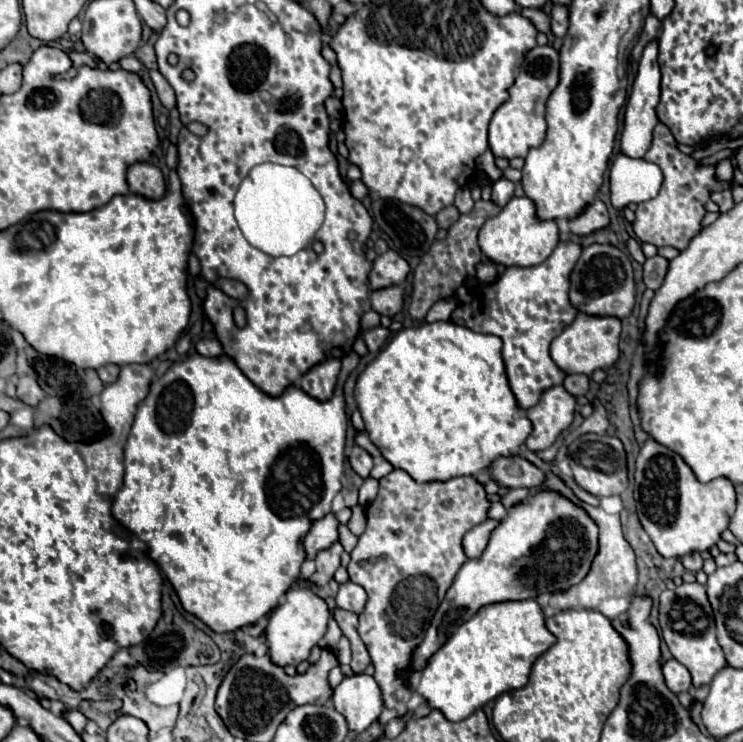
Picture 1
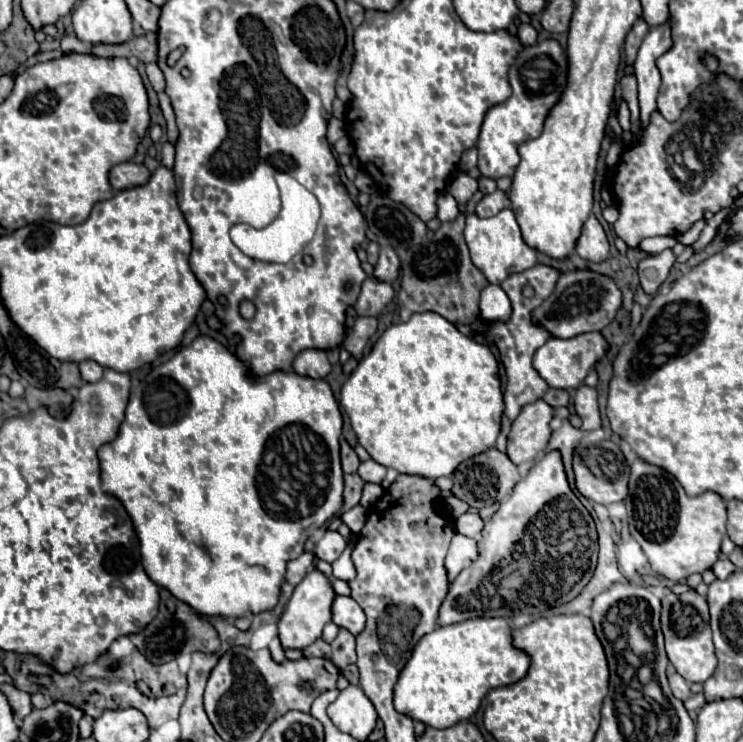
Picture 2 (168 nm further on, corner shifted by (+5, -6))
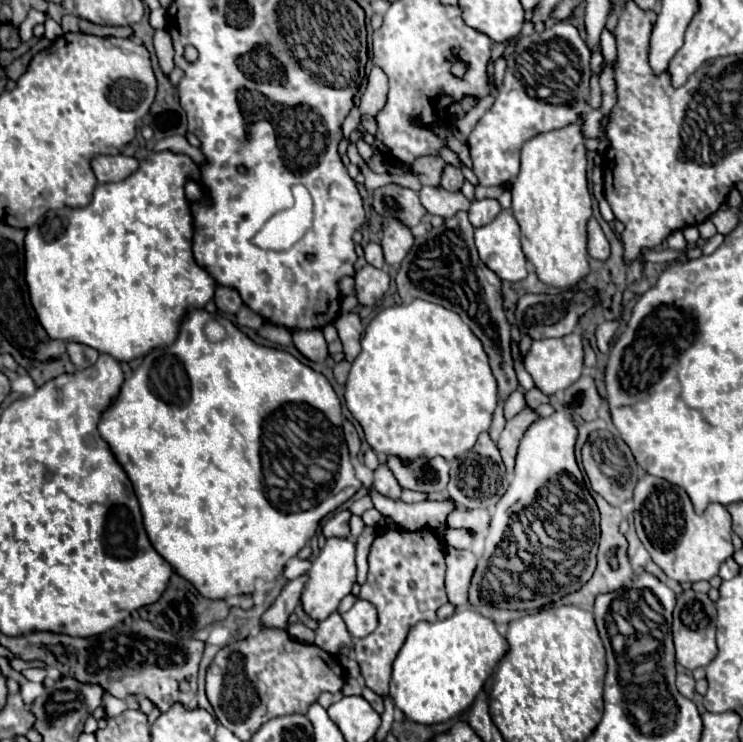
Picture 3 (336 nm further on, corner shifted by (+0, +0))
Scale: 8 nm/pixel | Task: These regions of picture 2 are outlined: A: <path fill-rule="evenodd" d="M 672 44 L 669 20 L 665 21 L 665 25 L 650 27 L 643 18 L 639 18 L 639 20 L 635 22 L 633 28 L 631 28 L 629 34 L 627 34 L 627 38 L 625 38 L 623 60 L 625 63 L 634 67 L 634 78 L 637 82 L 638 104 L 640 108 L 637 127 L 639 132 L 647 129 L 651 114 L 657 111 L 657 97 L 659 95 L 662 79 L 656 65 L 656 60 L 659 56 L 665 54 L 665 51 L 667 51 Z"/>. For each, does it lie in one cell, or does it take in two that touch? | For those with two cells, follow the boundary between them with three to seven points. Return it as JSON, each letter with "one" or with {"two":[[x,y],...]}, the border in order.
{"A":{"two":[[650,27],[636,51],[632,64]]}}

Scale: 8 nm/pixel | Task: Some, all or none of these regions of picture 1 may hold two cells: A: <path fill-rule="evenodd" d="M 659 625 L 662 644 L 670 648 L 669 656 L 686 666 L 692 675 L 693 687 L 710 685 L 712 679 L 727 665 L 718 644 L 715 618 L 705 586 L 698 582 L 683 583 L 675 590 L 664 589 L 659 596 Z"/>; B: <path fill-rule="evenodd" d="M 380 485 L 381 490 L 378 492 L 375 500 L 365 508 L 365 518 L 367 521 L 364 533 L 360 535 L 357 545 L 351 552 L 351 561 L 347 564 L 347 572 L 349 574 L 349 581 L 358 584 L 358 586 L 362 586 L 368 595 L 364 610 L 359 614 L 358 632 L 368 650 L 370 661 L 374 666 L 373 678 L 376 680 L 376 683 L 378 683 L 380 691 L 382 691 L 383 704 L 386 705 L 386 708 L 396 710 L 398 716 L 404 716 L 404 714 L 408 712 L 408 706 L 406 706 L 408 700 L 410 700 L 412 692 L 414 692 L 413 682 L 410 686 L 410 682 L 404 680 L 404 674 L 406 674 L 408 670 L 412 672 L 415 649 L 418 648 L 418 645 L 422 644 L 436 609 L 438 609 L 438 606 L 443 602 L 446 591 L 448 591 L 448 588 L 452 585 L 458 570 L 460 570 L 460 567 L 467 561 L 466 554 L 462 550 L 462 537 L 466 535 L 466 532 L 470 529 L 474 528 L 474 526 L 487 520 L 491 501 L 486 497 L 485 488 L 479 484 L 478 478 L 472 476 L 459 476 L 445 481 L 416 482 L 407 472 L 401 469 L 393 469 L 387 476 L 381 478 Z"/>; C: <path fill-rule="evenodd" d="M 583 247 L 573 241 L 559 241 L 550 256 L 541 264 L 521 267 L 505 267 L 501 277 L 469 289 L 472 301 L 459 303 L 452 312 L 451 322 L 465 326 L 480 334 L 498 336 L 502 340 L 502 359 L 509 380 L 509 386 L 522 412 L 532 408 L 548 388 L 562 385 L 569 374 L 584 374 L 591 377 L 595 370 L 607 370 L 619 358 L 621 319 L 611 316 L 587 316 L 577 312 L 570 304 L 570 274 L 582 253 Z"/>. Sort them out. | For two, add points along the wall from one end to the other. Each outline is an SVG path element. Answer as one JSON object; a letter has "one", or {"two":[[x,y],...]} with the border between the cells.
{"A":"one","B":"one","C":{"two":[[578,312],[571,322],[549,344],[548,348],[549,357],[567,374]]}}

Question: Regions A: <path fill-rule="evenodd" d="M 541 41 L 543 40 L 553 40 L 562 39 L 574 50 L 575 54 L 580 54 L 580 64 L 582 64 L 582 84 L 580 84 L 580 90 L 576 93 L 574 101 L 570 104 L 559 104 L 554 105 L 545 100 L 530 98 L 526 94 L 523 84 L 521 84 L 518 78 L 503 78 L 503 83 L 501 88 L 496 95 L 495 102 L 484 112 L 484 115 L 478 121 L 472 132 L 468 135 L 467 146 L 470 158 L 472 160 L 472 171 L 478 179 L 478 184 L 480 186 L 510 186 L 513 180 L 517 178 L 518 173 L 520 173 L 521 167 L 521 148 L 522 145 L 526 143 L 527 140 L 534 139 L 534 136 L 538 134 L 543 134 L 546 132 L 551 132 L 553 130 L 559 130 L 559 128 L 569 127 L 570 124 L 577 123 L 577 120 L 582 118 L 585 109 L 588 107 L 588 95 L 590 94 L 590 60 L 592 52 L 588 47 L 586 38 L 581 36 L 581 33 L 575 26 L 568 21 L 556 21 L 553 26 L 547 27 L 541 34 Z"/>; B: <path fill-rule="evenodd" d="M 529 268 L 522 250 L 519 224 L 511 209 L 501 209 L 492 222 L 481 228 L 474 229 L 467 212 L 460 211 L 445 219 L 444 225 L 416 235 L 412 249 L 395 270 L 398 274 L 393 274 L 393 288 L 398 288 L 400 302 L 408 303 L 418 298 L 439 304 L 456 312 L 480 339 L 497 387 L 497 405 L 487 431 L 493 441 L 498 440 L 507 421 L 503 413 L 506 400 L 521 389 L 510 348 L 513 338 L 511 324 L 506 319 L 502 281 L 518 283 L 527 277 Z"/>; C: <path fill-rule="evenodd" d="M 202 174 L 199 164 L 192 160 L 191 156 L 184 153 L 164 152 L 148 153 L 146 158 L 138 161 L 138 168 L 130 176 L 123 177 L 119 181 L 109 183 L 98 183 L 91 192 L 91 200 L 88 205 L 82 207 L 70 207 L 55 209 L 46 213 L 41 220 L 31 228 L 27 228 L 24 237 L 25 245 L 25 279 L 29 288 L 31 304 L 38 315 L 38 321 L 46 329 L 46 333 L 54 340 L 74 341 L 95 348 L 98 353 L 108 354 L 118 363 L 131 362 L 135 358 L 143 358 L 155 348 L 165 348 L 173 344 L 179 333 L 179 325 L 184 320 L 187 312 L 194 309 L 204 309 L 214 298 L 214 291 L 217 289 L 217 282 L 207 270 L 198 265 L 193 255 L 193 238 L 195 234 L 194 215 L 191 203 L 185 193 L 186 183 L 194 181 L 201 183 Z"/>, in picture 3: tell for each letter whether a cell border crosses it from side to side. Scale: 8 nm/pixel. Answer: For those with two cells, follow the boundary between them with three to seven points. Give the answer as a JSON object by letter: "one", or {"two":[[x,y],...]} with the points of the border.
{"A":"one","B":{"two":[[475,229],[473,231],[473,238],[479,259],[502,280]]},"C":"one"}

